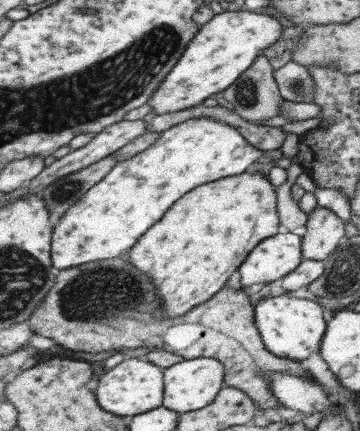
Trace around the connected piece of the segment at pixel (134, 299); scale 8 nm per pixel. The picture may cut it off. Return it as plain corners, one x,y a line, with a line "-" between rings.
125,254
113,259
97,260
62,270
55,280
53,290
45,296
43,304
31,314
28,322
35,334
51,338
59,348
69,351
100,353
118,348
123,351
125,348
152,346
154,349
177,354
184,360
199,357
214,358
224,365
227,387
241,389
259,409
279,410
281,405
277,403
277,398
270,388
270,382
264,378
262,373
267,375
286,373
309,381
313,381
313,376
301,368
300,362
279,358
267,351
254,325
254,312
249,295
245,294
243,289
245,288
234,290
229,286
223,287
207,302
187,311
187,316
163,317
163,297
159,295
159,287
157,287
155,279
149,273
135,267
129,260
128,254

